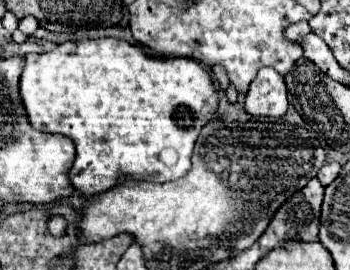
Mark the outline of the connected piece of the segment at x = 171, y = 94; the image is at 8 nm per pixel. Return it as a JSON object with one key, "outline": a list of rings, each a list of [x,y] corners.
{"outline":[[[84,36],[84,38],[80,37],[75,41],[57,44],[54,50],[48,50],[48,52],[42,52],[42,54],[28,54],[26,66],[24,66],[24,72],[22,72],[22,80],[20,80],[20,94],[22,94],[30,124],[36,130],[50,132],[50,134],[64,134],[64,136],[74,140],[76,160],[74,160],[74,166],[70,170],[70,180],[72,180],[74,188],[84,196],[106,192],[106,190],[110,190],[118,184],[124,184],[128,180],[170,182],[170,180],[184,176],[190,170],[190,156],[192,156],[196,138],[200,136],[200,130],[206,126],[208,120],[214,118],[214,114],[218,110],[218,92],[214,88],[210,72],[204,70],[196,60],[190,60],[190,58],[152,58],[140,46],[128,44],[126,40],[118,40],[118,38],[89,38]]]}

